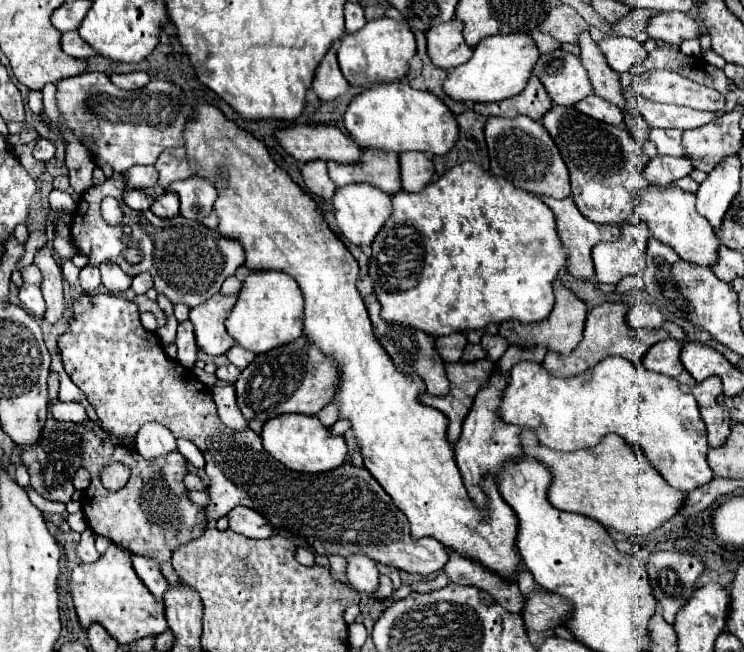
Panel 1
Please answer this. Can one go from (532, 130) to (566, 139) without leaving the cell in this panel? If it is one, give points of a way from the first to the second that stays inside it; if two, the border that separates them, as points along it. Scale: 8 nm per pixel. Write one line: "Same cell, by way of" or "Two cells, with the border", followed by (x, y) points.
Two cells, with the border (540, 121), (557, 144), (561, 157), (569, 170), (571, 196)

